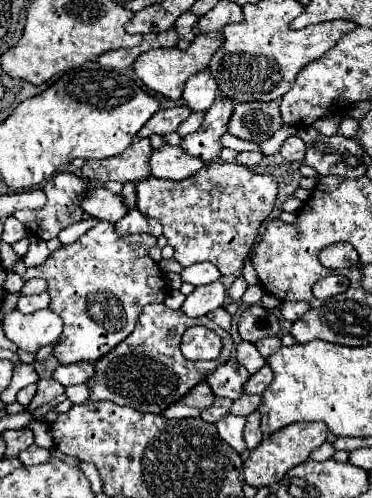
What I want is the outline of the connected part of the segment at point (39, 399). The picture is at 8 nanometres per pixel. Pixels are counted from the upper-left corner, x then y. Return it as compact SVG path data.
M41 379L37 383L37 387L39 387L37 395L31 399L31 405L29 405L31 411L37 409L37 407L41 407L41 405L45 405L45 403L51 403L53 399L57 399L59 395L65 393L65 387L59 385L57 381L53 381L53 379Z

